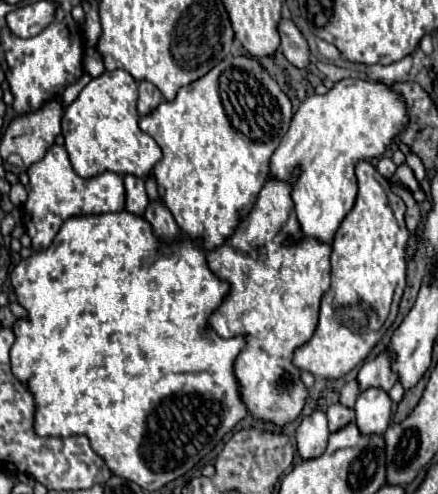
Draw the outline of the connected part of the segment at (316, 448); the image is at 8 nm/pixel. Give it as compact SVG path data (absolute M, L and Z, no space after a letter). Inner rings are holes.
M313 412L305 416L297 428L297 452L303 460L319 458L325 452L329 438L327 418L323 412Z

